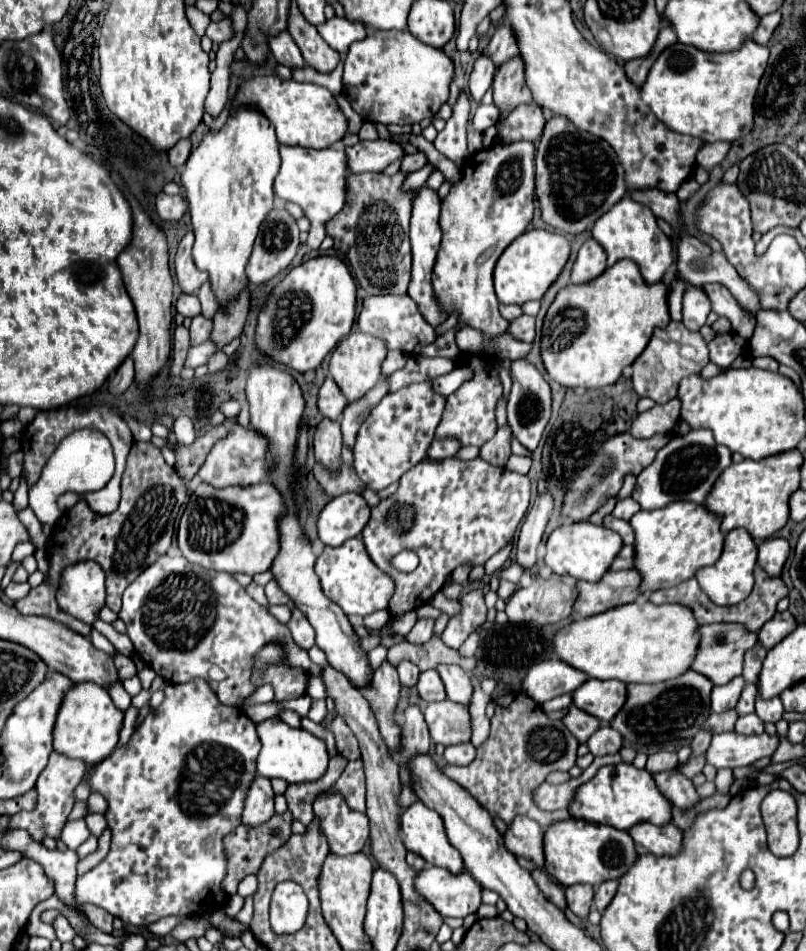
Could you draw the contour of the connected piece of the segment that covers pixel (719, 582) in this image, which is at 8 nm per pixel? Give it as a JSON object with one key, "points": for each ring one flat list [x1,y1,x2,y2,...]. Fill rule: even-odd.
{"points":[[733,529,725,537,723,553,715,565,701,567,701,571,695,573,695,579,699,581,701,589,709,595,709,599,717,605,735,605,743,601,751,589,753,589,753,567,757,561,757,547,753,537,745,529]]}

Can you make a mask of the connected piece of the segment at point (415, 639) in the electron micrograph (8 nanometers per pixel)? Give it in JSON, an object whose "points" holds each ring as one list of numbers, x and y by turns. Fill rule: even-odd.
{"points":[[421,619,415,623,415,627,405,635,407,643,411,645,423,645,431,639,431,631,433,631,433,619]]}

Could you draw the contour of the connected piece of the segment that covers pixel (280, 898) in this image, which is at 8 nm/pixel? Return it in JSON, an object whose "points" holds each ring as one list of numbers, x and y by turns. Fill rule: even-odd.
{"points":[[279,883,271,897,271,929,279,935,299,931,305,923,307,909,309,901,297,883]]}

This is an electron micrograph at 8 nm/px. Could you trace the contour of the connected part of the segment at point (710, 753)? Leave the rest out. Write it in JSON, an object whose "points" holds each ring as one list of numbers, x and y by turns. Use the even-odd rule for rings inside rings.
{"points":[[735,731,719,733,719,735,713,735,711,745,705,753,705,761,715,769,745,767,755,763,757,759,771,757,773,751,777,749,777,743,779,743,779,737,769,737,767,733,749,735,749,737,739,735]]}

